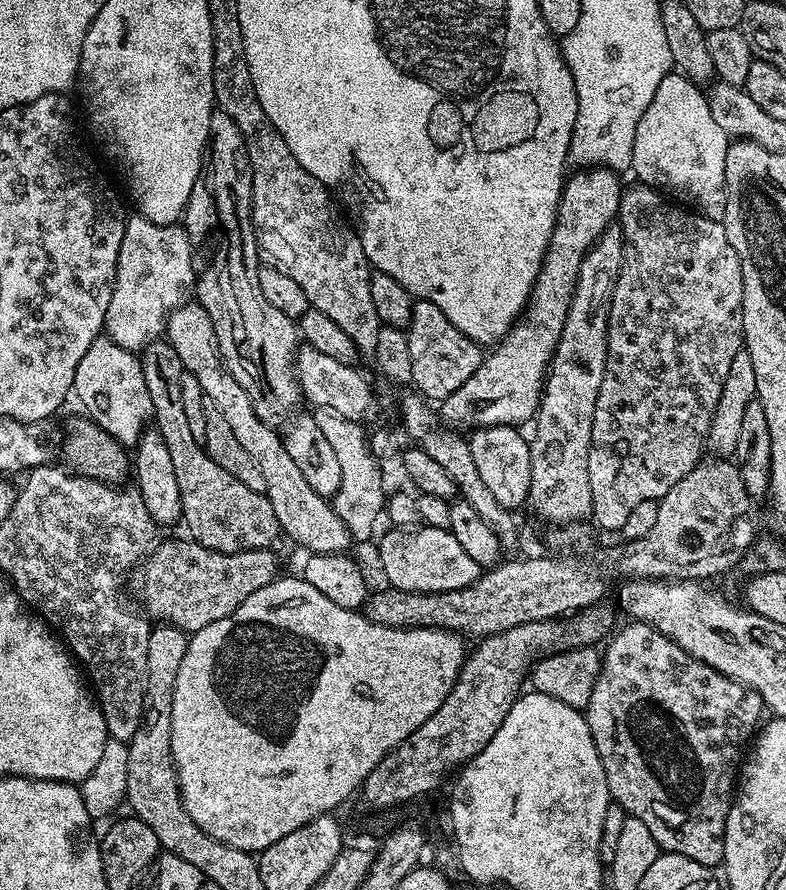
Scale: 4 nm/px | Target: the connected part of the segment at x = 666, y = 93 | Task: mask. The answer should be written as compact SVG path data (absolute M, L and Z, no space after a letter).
M673 70L658 82L658 90L654 90L654 98L638 122L631 171L636 172L635 179L639 183L651 184L669 193L677 192L693 200L697 204L693 205L702 210L703 215L723 221L729 143L730 138L722 126L714 122L714 114L710 114L708 98L701 85Z

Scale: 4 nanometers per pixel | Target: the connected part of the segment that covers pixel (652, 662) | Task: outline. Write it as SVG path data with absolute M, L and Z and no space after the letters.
M628 622L628 625L620 633L618 632L607 641L608 649L603 649L600 672L596 675L596 685L590 694L590 702L586 709L590 734L594 738L594 746L606 770L608 795L624 809L627 815L636 816L649 827L650 833L653 834L661 849L677 852L699 864L719 865L724 859L726 822L734 803L734 793L738 788L738 773L741 771L746 749L761 723L760 711L763 713L766 708L764 699L751 688L744 687L737 680L731 680L709 664L704 664L703 661L690 655L686 649L676 644L669 636L664 636L659 629L650 624Z

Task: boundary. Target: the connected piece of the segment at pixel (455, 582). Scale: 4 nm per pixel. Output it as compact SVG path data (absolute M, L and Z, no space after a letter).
M396 526L393 532L388 532L380 540L380 568L384 571L384 576L388 579L387 583L391 587L402 590L403 592L449 592L450 590L458 590L462 587L468 587L474 583L482 575L482 565L474 562L474 558L470 558L470 554L466 554L466 550L462 550L462 543L458 542L452 531L447 528L429 528L427 526Z

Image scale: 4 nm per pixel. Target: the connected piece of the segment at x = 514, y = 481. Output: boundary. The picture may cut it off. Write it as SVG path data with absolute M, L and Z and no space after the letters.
M490 426L473 431L466 440L474 466L478 466L478 478L486 482L498 506L509 510L517 510L527 500L529 503L532 496L532 445L520 432L516 426Z

